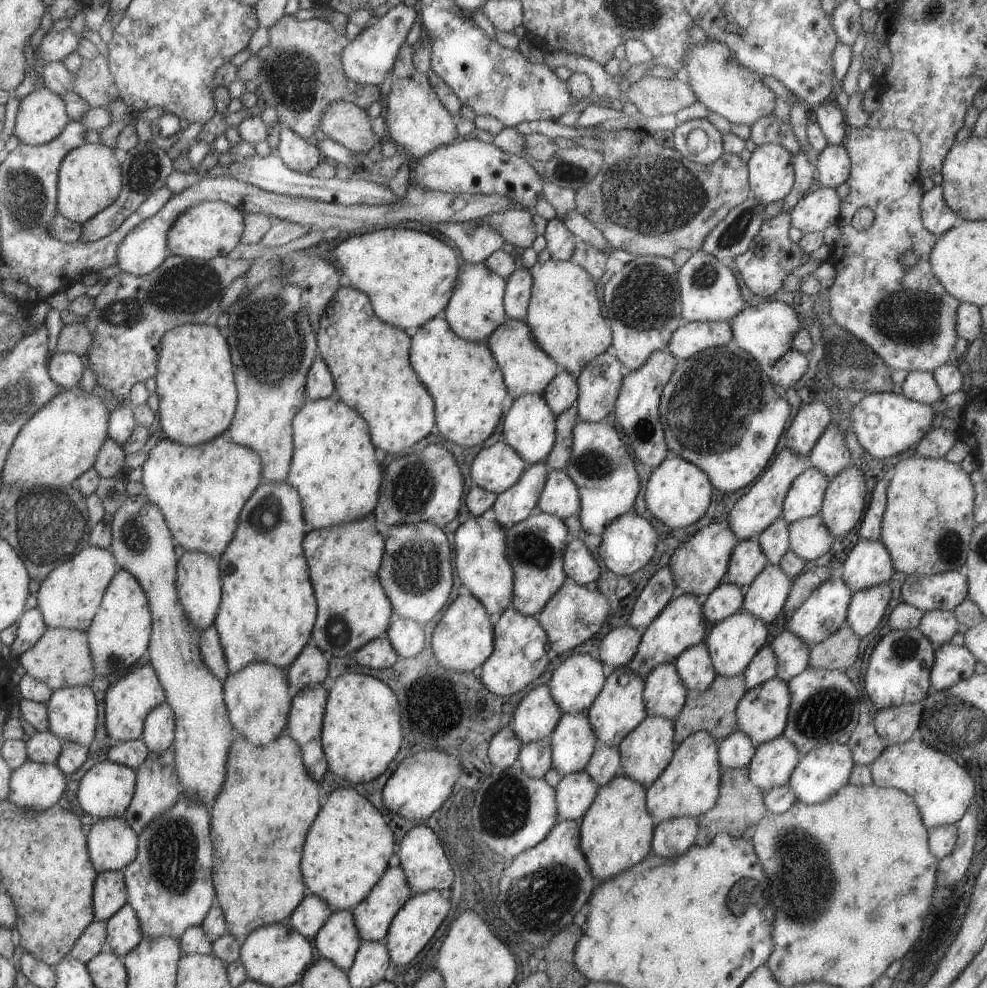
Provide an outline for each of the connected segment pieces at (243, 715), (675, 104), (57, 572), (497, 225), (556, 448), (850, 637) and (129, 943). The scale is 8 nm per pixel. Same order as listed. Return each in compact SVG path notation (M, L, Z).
M252 662L237 672L228 673L222 682L228 719L235 733L244 736L252 745L265 744L286 728L292 699L286 670L268 662Z
M642 76L631 83L625 93L643 118L675 114L696 100L687 83L662 77Z
M91 545L53 568L40 582L35 593L36 607L45 626L48 629L75 629L85 633L116 570L112 553Z
M513 206L505 212L493 213L475 222L492 226L500 232L505 242L513 244L519 251L530 247L537 236L531 216L526 208Z
M571 405L560 412L554 420L554 443L553 448L545 457L544 463L551 470L564 471L564 473L575 483L580 500L579 520L583 530L589 534L599 536L603 529L619 515L631 510L639 492L640 476L635 470L633 460L629 455L629 448L619 436L619 432L605 420L590 423L579 419L575 405Z
M850 626L835 629L825 640L810 647L809 666L844 670L855 662L859 641Z
M129 903L106 920L106 942L120 958L135 948L142 937L137 915Z

